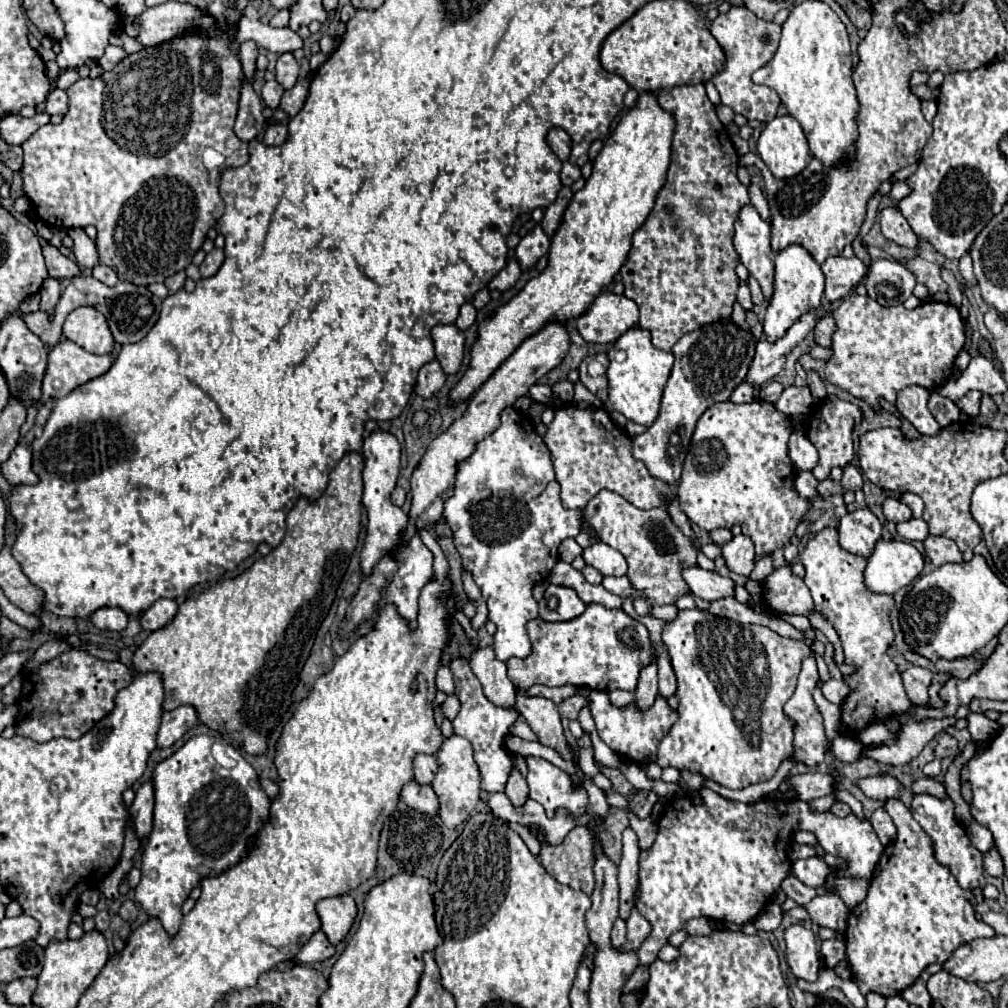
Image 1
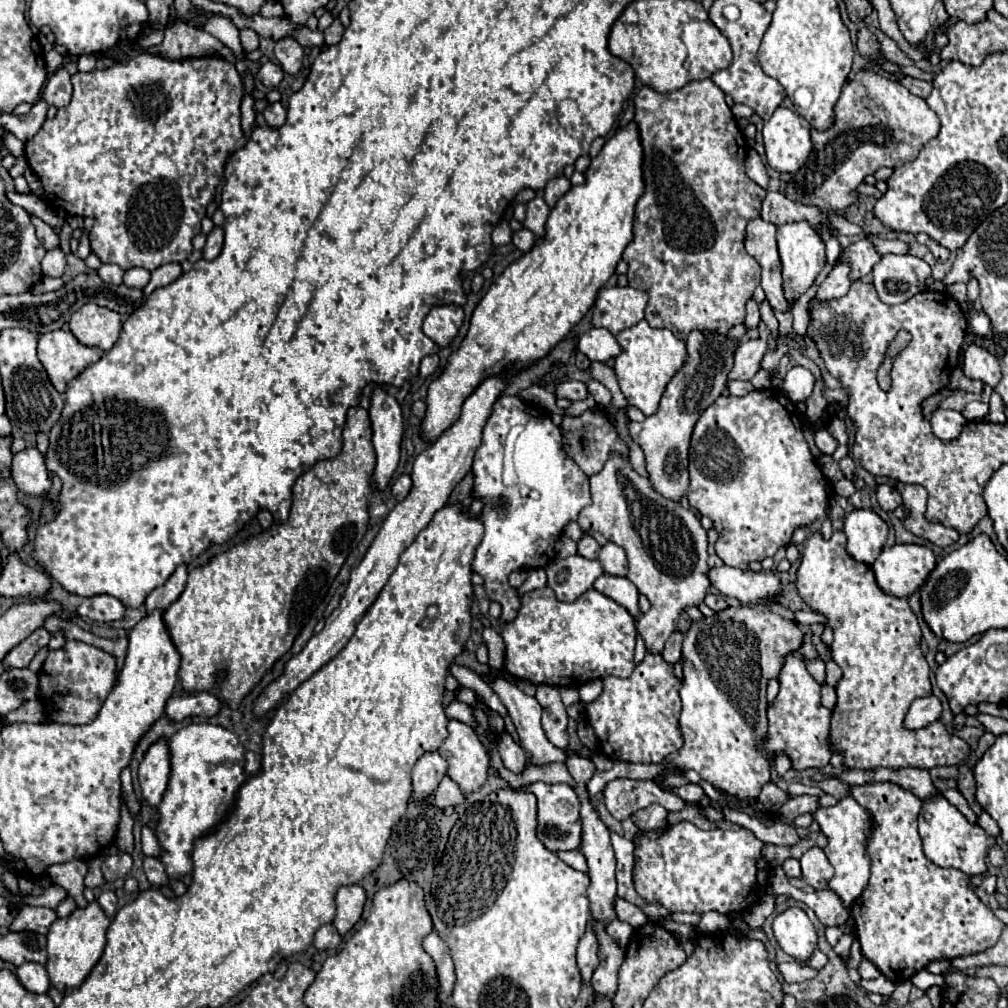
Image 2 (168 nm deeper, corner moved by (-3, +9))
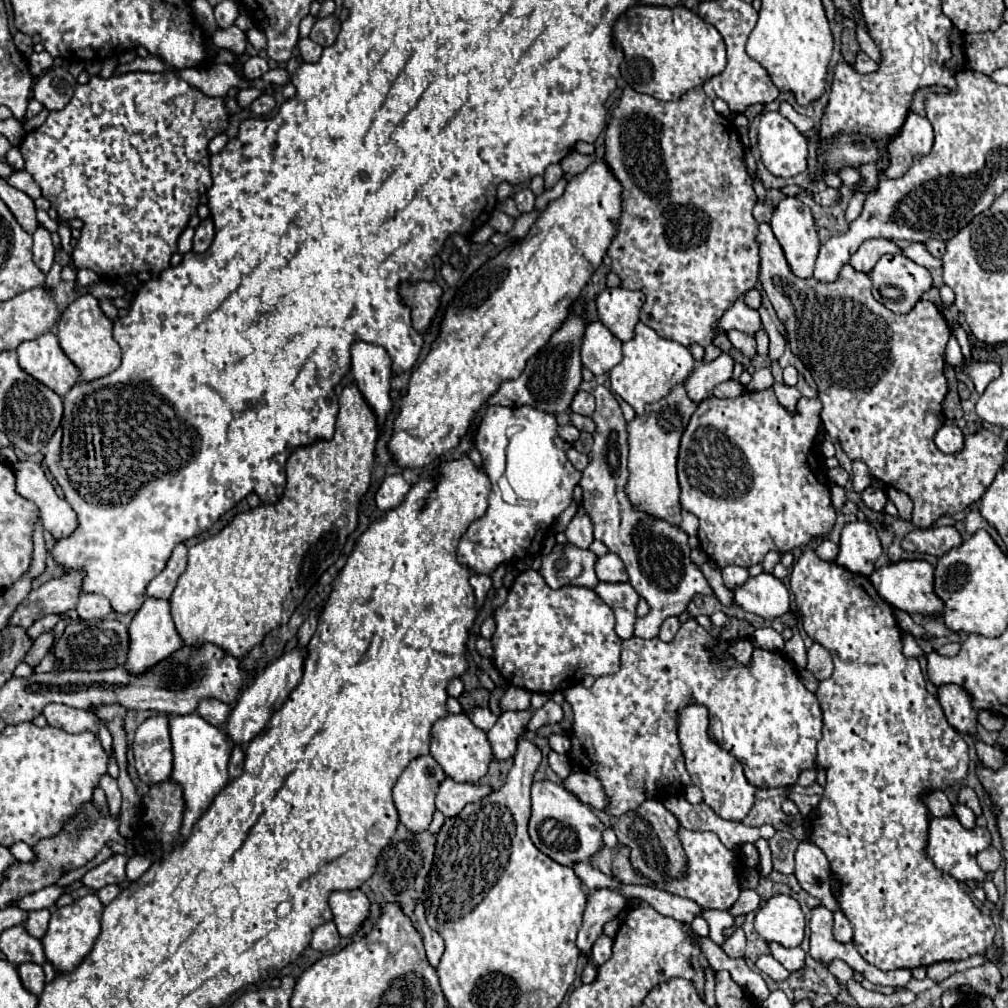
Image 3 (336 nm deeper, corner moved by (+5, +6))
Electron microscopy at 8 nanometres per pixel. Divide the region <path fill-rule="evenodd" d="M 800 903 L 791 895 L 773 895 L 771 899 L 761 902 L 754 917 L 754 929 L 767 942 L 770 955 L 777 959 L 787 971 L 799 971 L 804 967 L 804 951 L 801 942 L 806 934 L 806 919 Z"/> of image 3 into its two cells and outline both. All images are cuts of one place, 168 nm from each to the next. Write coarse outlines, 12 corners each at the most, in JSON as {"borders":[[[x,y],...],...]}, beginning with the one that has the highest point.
{"borders":[[[791,895],[761,902],[754,929],[765,942],[801,945],[806,919]],[[767,942],[770,955],[787,971],[804,967],[801,946],[783,947]]]}

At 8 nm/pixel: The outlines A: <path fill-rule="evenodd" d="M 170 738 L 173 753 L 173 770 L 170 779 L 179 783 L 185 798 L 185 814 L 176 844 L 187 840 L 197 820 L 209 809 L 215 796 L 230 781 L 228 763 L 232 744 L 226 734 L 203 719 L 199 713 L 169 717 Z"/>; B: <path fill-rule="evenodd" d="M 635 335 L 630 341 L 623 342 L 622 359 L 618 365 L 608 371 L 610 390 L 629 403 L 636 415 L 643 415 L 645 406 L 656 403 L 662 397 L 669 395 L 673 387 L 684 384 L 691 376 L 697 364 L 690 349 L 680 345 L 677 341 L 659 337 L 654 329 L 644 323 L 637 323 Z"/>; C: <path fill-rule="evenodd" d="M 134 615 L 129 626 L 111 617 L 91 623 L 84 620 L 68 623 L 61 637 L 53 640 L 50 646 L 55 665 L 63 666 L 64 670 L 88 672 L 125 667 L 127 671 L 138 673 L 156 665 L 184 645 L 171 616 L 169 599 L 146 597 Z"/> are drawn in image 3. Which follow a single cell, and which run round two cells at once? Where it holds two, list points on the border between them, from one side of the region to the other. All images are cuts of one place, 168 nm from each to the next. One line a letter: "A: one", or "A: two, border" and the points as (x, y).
A: one
B: one
C: two, border (128, 626), (129, 650), (124, 666)

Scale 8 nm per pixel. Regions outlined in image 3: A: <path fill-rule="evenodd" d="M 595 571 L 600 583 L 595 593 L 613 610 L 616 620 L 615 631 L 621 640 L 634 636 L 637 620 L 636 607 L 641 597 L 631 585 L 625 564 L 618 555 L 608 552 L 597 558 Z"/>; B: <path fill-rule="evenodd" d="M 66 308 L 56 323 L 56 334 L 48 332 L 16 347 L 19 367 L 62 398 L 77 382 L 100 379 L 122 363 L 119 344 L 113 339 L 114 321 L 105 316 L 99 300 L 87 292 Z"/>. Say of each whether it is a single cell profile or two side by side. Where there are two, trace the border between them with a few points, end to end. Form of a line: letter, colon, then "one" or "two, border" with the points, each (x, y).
A: two, border (600, 582), (614, 582), (627, 582)
B: two, border (56, 334), (62, 352), (78, 370), (80, 381)

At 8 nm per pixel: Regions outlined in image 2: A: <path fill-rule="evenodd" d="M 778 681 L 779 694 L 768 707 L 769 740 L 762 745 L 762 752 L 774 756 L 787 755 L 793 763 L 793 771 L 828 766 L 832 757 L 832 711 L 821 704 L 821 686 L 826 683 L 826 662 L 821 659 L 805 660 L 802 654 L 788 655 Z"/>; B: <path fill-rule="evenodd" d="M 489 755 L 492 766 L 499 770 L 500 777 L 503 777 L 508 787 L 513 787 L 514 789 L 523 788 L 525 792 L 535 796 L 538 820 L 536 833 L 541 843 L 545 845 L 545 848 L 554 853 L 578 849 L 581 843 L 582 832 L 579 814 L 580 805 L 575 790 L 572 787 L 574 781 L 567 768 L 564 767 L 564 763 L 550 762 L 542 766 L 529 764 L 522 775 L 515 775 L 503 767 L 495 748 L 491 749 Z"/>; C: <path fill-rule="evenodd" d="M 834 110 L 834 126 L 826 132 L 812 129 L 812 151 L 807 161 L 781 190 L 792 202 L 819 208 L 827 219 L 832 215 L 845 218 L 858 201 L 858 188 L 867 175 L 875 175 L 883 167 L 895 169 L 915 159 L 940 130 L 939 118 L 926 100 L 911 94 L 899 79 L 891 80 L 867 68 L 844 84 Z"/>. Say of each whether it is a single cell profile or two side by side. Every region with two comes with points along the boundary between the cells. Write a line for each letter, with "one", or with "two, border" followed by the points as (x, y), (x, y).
A: two, border (805, 660), (806, 670), (820, 686)
B: two, border (571, 786), (562, 782), (535, 781), (523, 787)
C: one

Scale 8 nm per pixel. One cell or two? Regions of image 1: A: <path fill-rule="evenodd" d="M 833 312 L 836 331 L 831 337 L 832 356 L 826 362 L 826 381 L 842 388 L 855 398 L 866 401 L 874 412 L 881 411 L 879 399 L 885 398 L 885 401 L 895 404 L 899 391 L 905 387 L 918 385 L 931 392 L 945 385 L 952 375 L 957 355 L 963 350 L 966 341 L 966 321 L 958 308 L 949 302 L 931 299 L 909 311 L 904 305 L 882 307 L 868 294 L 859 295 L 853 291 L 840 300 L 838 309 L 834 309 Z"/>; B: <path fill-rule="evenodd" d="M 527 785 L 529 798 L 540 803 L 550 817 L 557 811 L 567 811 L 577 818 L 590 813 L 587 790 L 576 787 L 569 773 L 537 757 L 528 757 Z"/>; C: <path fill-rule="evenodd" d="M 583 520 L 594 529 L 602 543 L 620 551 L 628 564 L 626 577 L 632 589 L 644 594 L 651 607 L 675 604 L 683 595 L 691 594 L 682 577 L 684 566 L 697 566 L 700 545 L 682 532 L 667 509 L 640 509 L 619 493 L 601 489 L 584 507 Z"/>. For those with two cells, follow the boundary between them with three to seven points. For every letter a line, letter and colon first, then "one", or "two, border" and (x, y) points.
A: one
B: one
C: one

